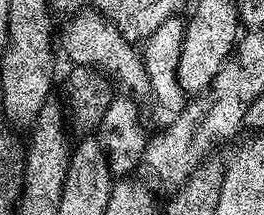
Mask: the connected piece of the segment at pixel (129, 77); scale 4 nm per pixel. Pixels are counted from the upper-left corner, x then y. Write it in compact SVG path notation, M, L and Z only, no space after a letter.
M79 16L74 19L74 22L68 26L67 30L59 34L59 46L61 46L66 56L72 61L71 64L76 67L92 67L106 70L109 68L108 75L120 90L123 89L131 92L132 97L140 98L139 96L150 97L150 78L147 74L142 53L132 50L134 48L117 27L109 20L102 16L94 16L95 18L83 18Z

